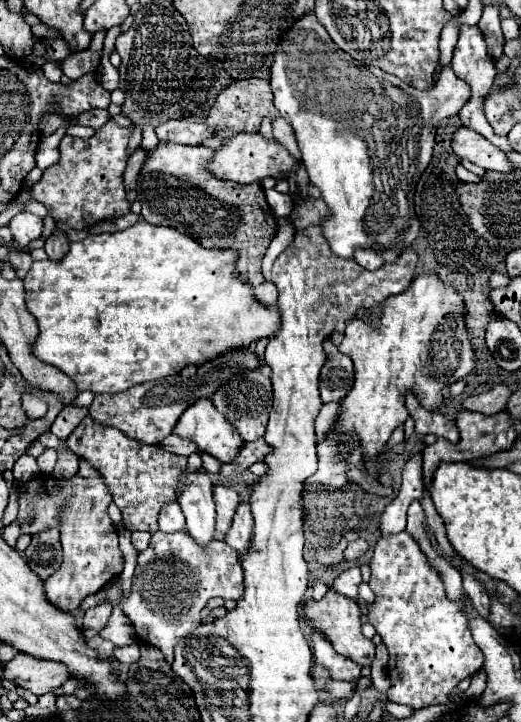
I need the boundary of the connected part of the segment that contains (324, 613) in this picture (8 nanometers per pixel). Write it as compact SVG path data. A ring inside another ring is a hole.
M329 589L321 601L309 601L305 607L305 613L311 619L311 623L317 625L317 629L327 635L327 639L333 643L337 653L351 657L351 661L361 667L367 667L373 663L375 643L361 633L361 611L353 599L341 597L337 591Z

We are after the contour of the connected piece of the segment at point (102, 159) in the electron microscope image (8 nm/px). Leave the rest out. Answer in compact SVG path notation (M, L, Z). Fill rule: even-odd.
M109 119L93 137L79 139L65 135L61 139L59 151L61 159L53 167L43 171L39 183L35 183L29 193L39 195L39 203L47 207L55 221L69 225L75 231L87 229L105 219L117 219L129 213L131 203L127 201L123 187L123 171L127 167L131 127L121 127L115 119Z

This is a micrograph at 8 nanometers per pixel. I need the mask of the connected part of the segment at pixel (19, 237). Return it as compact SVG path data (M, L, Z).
M21 211L17 213L11 223L9 223L9 229L13 233L13 243L11 247L15 249L23 249L27 247L31 241L39 239L41 237L41 231L43 231L43 219L29 213L29 211Z

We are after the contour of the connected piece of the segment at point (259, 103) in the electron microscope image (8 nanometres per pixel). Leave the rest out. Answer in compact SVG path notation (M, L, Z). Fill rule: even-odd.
M257 77L235 81L225 87L217 95L217 103L211 107L207 123L217 129L217 137L233 137L237 133L255 133L259 131L261 117L269 117L271 121L277 117L277 109L273 105L273 93L269 89L269 81L261 81Z

